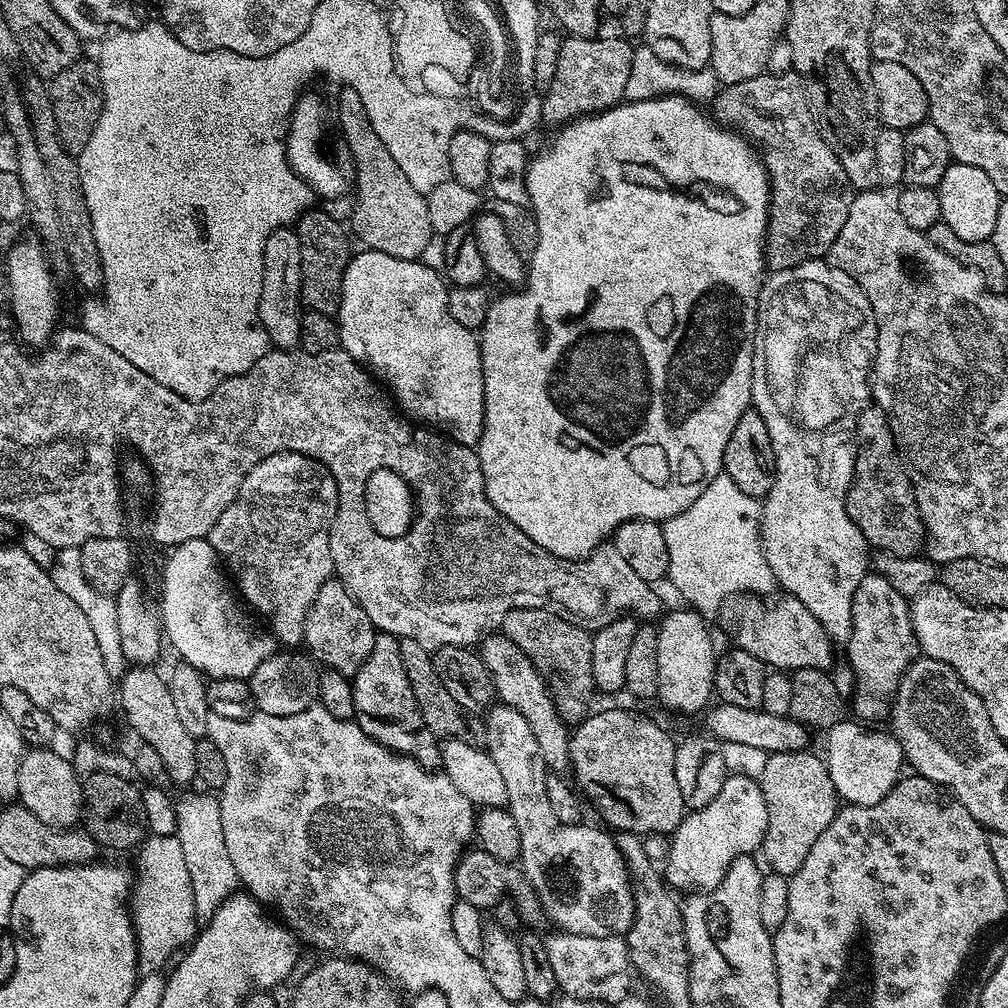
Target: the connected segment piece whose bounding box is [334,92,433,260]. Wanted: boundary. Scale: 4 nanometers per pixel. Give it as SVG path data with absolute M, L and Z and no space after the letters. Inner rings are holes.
M343 92L341 102L334 106L336 120L344 131L344 144L352 155L352 164L356 167L356 182L354 178L354 197L356 205L353 207L352 219L350 221L350 232L353 237L361 240L365 249L390 254L390 258L399 260L419 260L426 242L430 241L433 234L430 226L430 214L428 213L428 201L425 193L414 190L406 174L402 174L402 166L399 159L382 146L382 138L374 134L374 126L368 118L367 108L360 100L357 100L354 92Z

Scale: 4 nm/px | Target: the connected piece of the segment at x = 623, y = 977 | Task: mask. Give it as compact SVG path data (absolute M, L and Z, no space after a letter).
M556 935L560 936L548 936L544 944L557 986L563 995L579 1000L600 1000L605 1006L630 995L633 991L634 969L632 959L628 956L628 941L623 935L602 938Z

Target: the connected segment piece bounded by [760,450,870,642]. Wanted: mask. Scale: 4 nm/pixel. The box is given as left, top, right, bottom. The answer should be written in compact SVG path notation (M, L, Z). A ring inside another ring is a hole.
M842 450L842 456L834 456L832 458L832 470L828 470L828 474L824 474L822 480L822 488L814 488L812 492L804 492L802 488L780 488L773 486L767 496L762 500L762 515L760 518L760 541L764 543L764 553L766 554L766 562L770 566L770 570L776 575L776 583L783 589L785 593L794 598L798 598L798 602L802 602L802 606L806 606L806 610L810 610L810 614L814 614L814 618L818 618L818 622L822 622L822 626L826 629L833 641L847 641L850 630L852 629L852 603L854 602L854 590L858 590L858 582L862 582L862 578L868 575L870 571L870 545L868 539L862 534L862 530L858 530L858 526L852 524L850 514L846 510L846 498L848 497L848 488L851 486L856 474L856 460L850 460L850 454L846 450Z

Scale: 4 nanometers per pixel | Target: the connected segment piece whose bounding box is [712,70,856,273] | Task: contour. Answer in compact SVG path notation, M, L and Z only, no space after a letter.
M789 70L780 74L765 72L758 78L725 85L712 103L712 114L717 123L731 128L752 145L768 172L768 232L764 236L767 271L781 272L800 265L802 261L827 257L850 214L856 190L846 178L842 162L838 162L828 143L820 137L804 80L794 70Z

